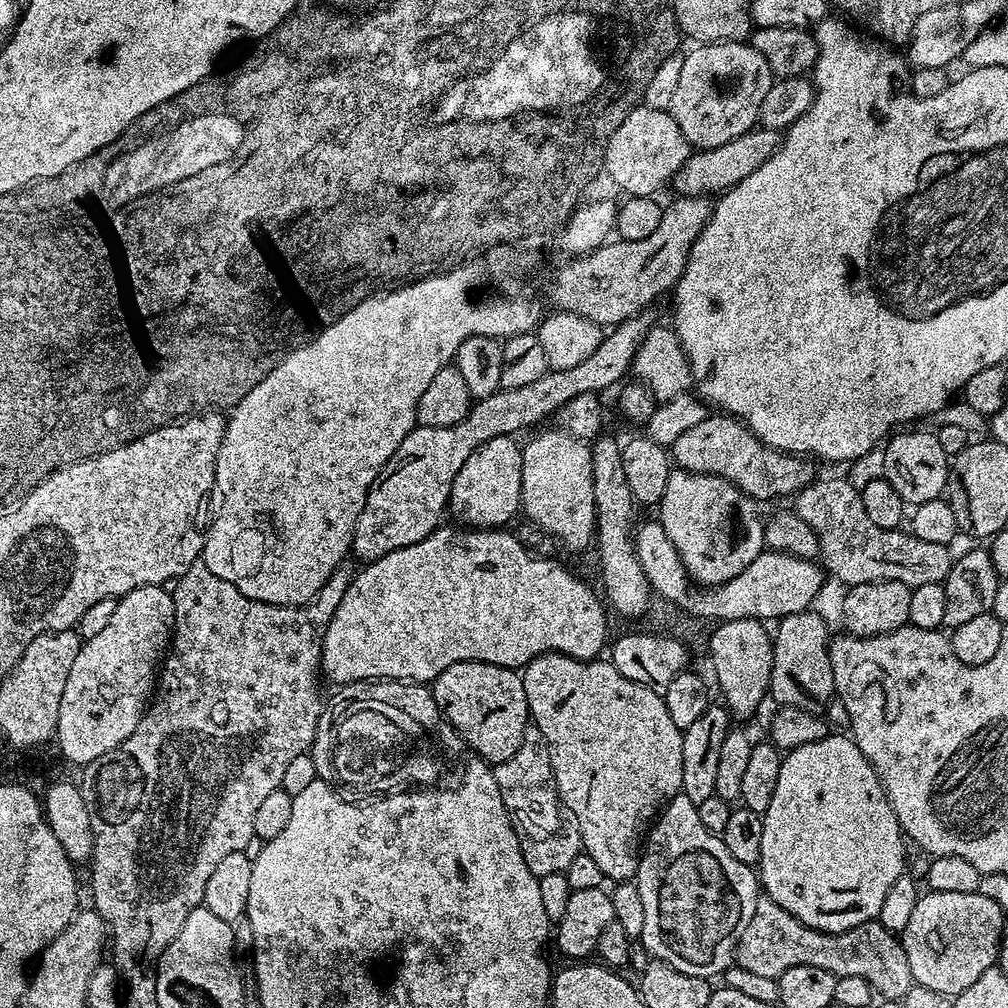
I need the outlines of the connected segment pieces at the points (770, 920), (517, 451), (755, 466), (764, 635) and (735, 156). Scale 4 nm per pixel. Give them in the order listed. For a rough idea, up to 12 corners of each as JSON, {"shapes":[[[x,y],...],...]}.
{"shapes":[[[778,902],[754,906],[735,967],[776,980],[790,966],[855,974],[903,1000],[914,983],[879,919],[819,932]],[[490,438],[458,470],[447,511],[503,529],[521,511],[522,448]],[[727,414],[670,445],[675,467],[757,502],[795,497],[811,459],[767,448]],[[715,625],[708,656],[723,707],[748,720],[770,692],[772,636]],[[757,126],[697,149],[673,176],[680,196],[727,191],[772,157],[781,131]]]}

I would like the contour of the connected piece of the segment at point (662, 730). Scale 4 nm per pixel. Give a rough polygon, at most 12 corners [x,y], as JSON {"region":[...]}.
{"region":[[607,659],[522,669],[580,847],[612,882],[681,795],[684,733]]}

